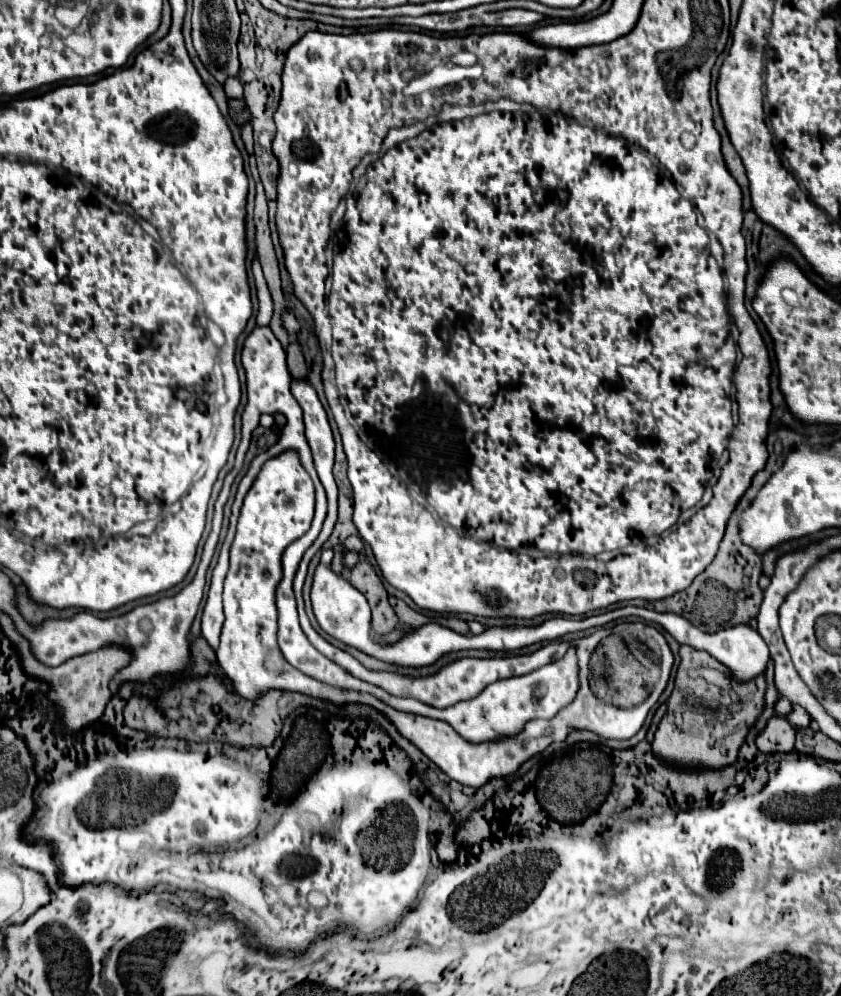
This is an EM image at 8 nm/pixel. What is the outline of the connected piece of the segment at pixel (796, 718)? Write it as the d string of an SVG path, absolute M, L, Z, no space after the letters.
M791 704L791 712L787 714L787 722L793 724L795 728L807 728L811 724L811 716L809 716L809 712L805 712L805 708Z

